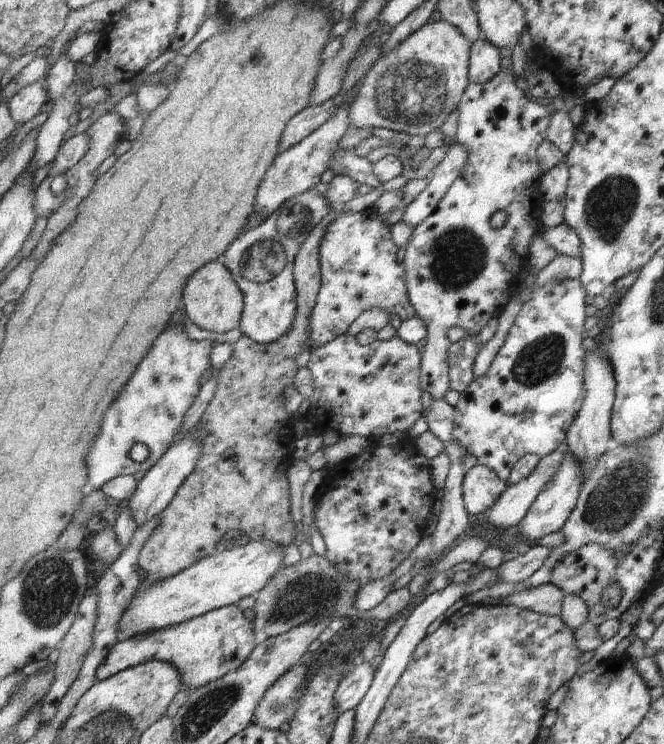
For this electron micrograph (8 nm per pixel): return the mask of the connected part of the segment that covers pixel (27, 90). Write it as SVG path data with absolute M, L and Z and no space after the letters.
M45 80L30 84L22 88L8 102L9 110L13 120L17 124L31 122L41 112L45 104L50 102Z

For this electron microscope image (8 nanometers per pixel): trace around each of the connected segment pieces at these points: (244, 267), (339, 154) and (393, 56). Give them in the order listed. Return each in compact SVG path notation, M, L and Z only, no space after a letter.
M315 188L307 190L303 198L290 199L261 226L243 232L221 256L221 261L233 273L241 292L244 292L244 314L240 330L261 344L271 344L289 333L295 324L298 310L298 294L294 266L297 254L312 228L333 212L331 202Z
M337 148L331 160L331 168L335 175L345 175L355 180L358 184L367 184L371 188L379 188L381 180L375 176L374 163L366 157L357 156L355 150Z
M440 19L425 24L419 30L411 33L399 46L393 50L387 50L381 58L371 67L371 72L365 80L365 84L359 90L359 96L355 98L355 104L351 106L351 127L363 130L381 127L411 136L424 136L441 130L443 124L449 119L449 114L460 107L469 82L469 65L472 44L468 37L461 32L455 24Z

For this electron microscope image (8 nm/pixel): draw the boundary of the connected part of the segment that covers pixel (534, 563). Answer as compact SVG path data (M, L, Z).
M534 544L520 557L510 561L504 561L497 567L497 578L501 582L520 583L526 578L531 578L538 569L541 569L543 562L547 560L551 548Z

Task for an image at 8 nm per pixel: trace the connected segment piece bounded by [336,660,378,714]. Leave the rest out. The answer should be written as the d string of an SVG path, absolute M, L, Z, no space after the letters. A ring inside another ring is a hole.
M363 661L349 676L344 677L336 692L336 703L340 714L356 709L363 702L374 681L378 668Z

